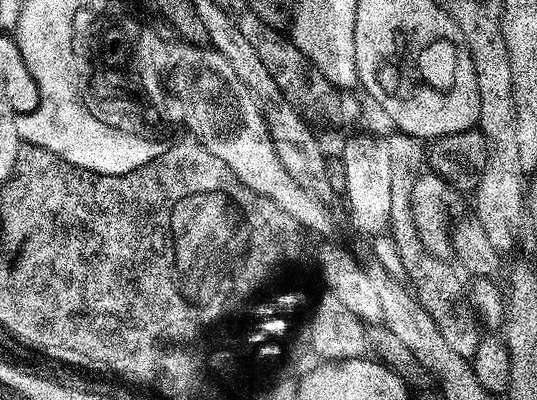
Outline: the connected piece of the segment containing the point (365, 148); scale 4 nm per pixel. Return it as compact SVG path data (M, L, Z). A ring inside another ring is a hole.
M352 136L344 144L342 159L346 166L346 182L343 199L348 199L348 212L352 220L364 232L380 234L390 225L390 146L387 139L380 136Z

